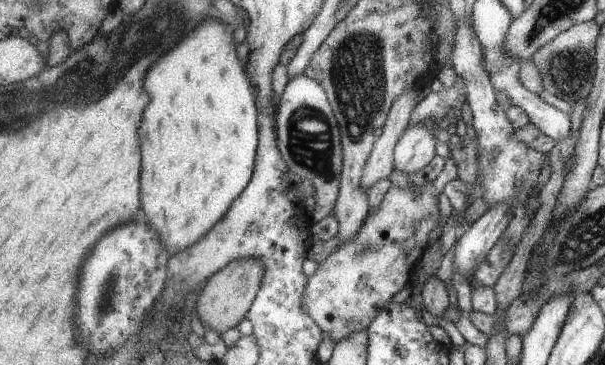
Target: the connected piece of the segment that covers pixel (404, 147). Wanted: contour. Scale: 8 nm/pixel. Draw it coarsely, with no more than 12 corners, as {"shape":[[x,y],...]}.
{"shape":[[422,124],[406,125],[393,148],[393,170],[408,178],[435,155]]}

